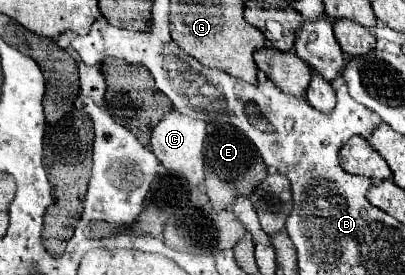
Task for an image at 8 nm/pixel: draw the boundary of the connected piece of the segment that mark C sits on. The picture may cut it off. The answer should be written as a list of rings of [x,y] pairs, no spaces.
[[[170,111],[166,117],[158,121],[152,129],[152,151],[158,161],[180,175],[184,175],[192,185],[200,185],[204,179],[204,139],[206,139],[206,121],[194,119],[190,115]]]

